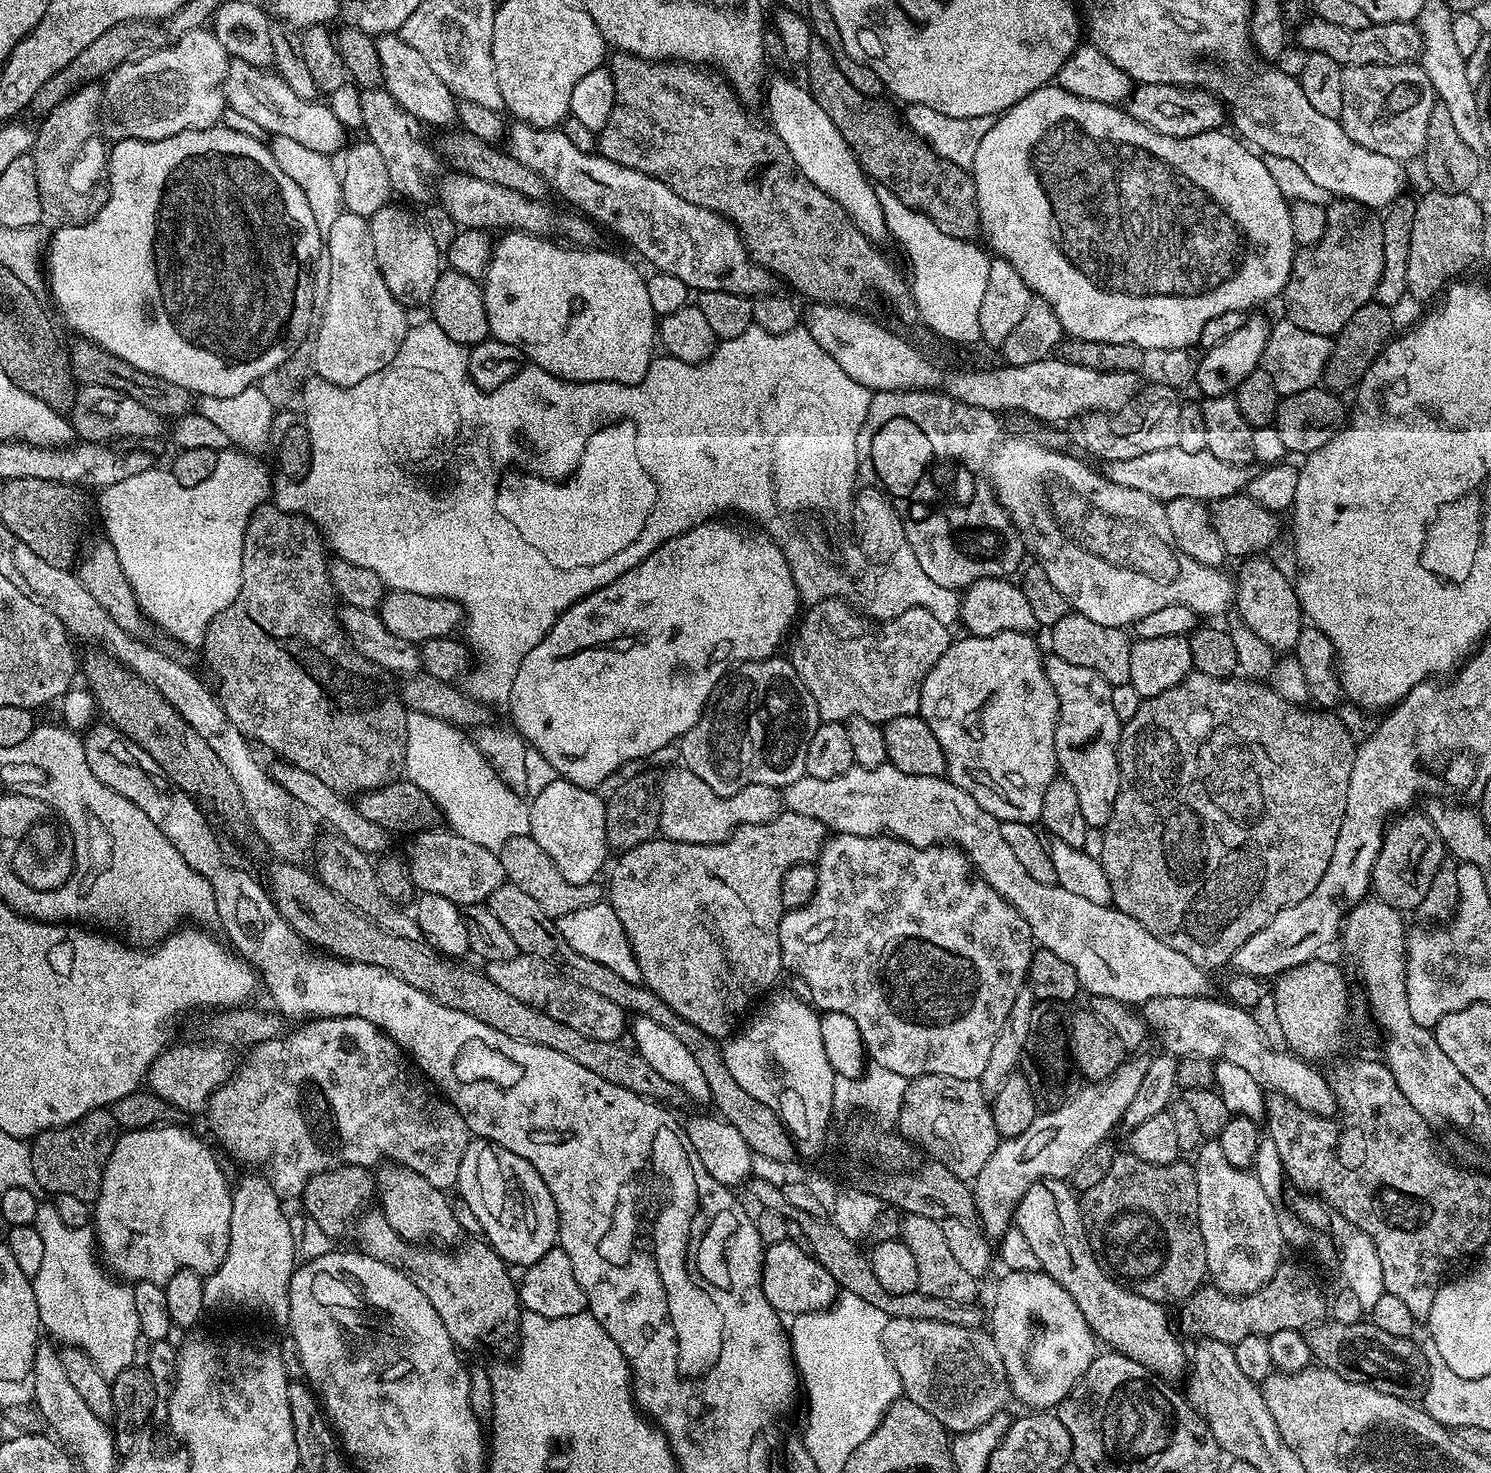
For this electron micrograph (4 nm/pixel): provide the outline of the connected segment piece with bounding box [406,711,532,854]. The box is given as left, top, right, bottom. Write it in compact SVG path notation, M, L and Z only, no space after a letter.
M409 711L408 717L406 718L406 734L408 735L408 749L406 750L406 776L407 779L411 780L414 786L418 786L420 788L420 791L428 797L429 801L431 801L433 805L437 804L437 806L444 811L445 818L452 823L449 825L454 826L454 831L456 831L459 836L462 838L470 838L470 842L478 842L478 846L486 846L486 850L499 854L499 852L506 846L506 842L510 842L514 838L522 838L523 836L527 836L531 833L532 810L529 801L525 799L521 793L506 786L504 779L497 774L492 763L484 756L479 743L477 743L473 737L471 740L471 738L464 732L467 731L465 731L463 727L448 724L442 718L430 718L430 714Z

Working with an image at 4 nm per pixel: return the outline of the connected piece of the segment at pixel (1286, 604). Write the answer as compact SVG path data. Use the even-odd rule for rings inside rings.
M1253 554L1247 559L1243 561L1244 564L1240 568L1240 580L1238 576L1238 583L1235 585L1234 588L1234 608L1235 611L1240 611L1240 616L1238 616L1239 621L1243 623L1249 630L1253 631L1254 634L1258 636L1262 640L1262 642L1266 642L1266 644L1273 649L1276 654L1288 654L1295 649L1296 643L1298 642L1298 634L1300 633L1302 627L1302 613L1300 611L1300 599L1298 598L1298 594L1296 593L1293 581L1291 579L1288 580L1284 577L1284 572L1282 569L1279 568L1278 565L1275 564L1272 560L1267 560L1269 557L1264 554Z

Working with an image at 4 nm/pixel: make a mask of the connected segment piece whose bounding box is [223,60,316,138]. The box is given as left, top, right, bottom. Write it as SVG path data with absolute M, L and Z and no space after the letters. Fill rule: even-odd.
M232 60L229 63L223 90L225 105L230 112L233 111L273 137L290 138L292 120L314 118L315 101L299 98L298 94L295 94L294 90L286 85L285 80L275 72L250 66L241 60Z

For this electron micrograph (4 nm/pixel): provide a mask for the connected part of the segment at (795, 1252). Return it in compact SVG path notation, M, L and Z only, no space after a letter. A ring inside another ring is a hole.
M793 1242L770 1244L764 1249L764 1273L762 1286L770 1306L776 1312L789 1317L802 1315L804 1312L821 1312L833 1306L838 1295L836 1280L812 1255Z

